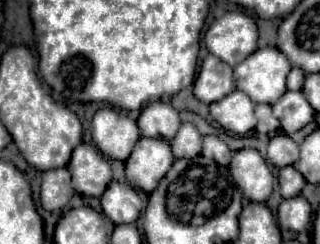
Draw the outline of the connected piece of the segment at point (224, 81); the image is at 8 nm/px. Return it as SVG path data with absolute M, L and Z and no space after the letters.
M209 54L199 70L199 76L195 80L195 96L205 102L217 102L225 98L225 94L231 94L235 90L233 82L233 70L227 62L221 62L217 56Z

